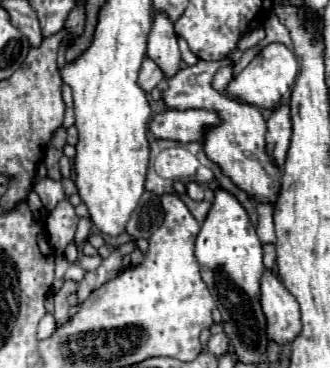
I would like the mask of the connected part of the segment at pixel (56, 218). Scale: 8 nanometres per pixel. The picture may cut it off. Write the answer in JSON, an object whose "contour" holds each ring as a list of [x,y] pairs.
{"contour":[[[67,199],[57,203],[57,207],[47,213],[43,227],[45,227],[47,239],[57,255],[63,255],[67,245],[73,241],[77,221],[79,221],[79,217],[75,215],[75,207]]]}

